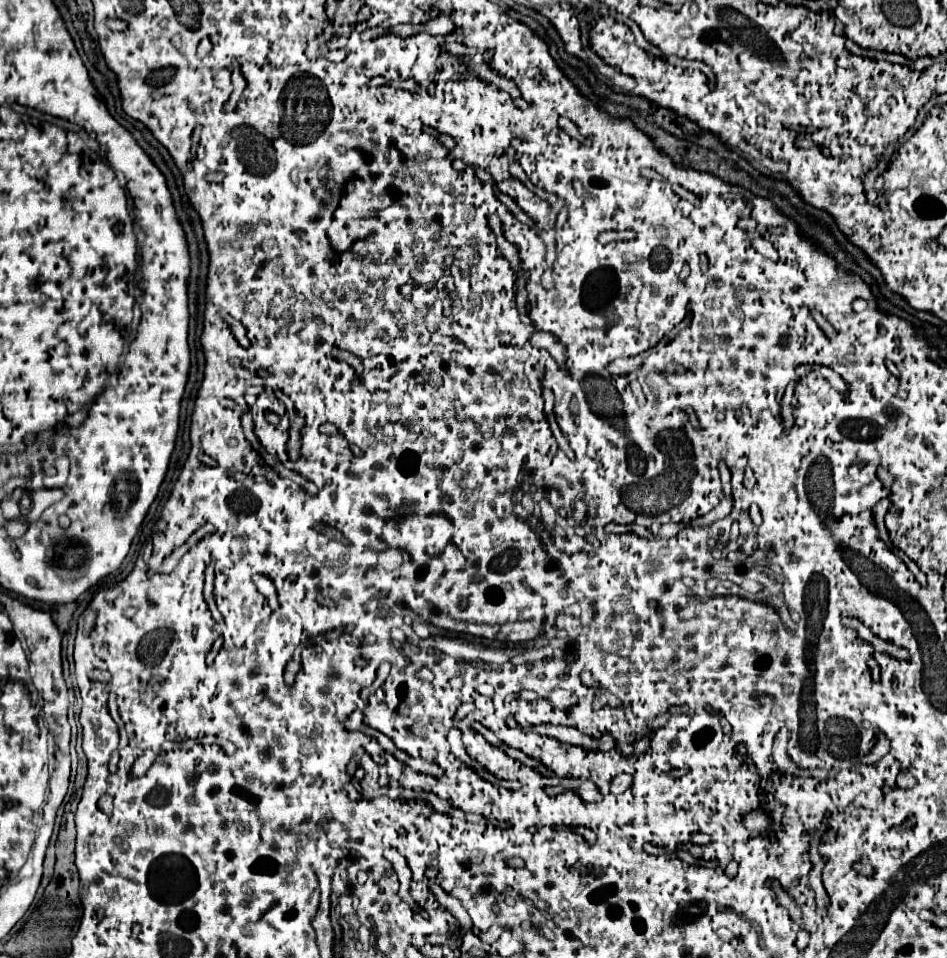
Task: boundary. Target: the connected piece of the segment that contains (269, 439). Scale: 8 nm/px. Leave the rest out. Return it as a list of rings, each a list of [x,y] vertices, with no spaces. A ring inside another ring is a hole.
[[[287,413],[283,415],[276,427],[269,427],[270,430],[263,427],[263,425],[258,420],[258,415],[260,414],[253,416],[254,433],[257,439],[269,453],[278,455],[278,458],[282,464],[289,462],[290,460],[287,454],[287,441],[289,438],[289,424]]]

